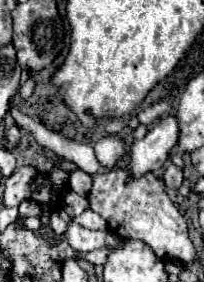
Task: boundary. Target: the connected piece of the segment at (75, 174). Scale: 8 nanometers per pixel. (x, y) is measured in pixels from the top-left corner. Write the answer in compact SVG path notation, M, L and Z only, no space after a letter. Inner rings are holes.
M76 169L70 173L70 181L68 181L70 189L76 191L78 195L88 195L90 187L92 187L92 177L88 173L84 173L82 169Z

